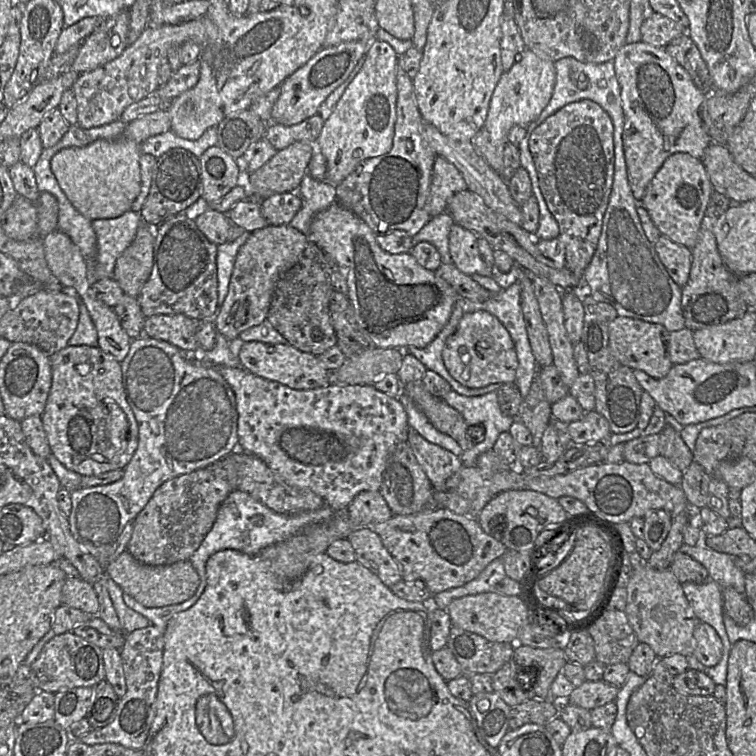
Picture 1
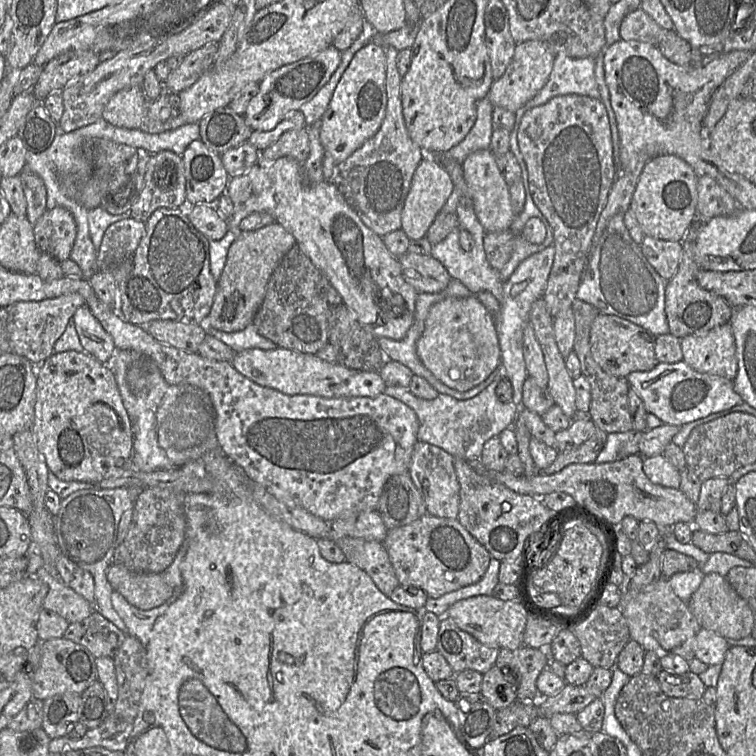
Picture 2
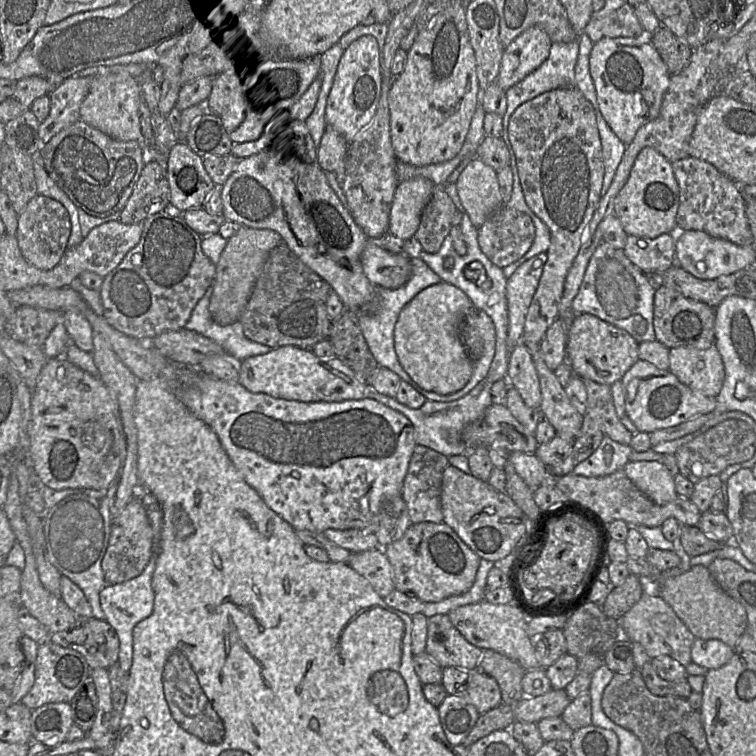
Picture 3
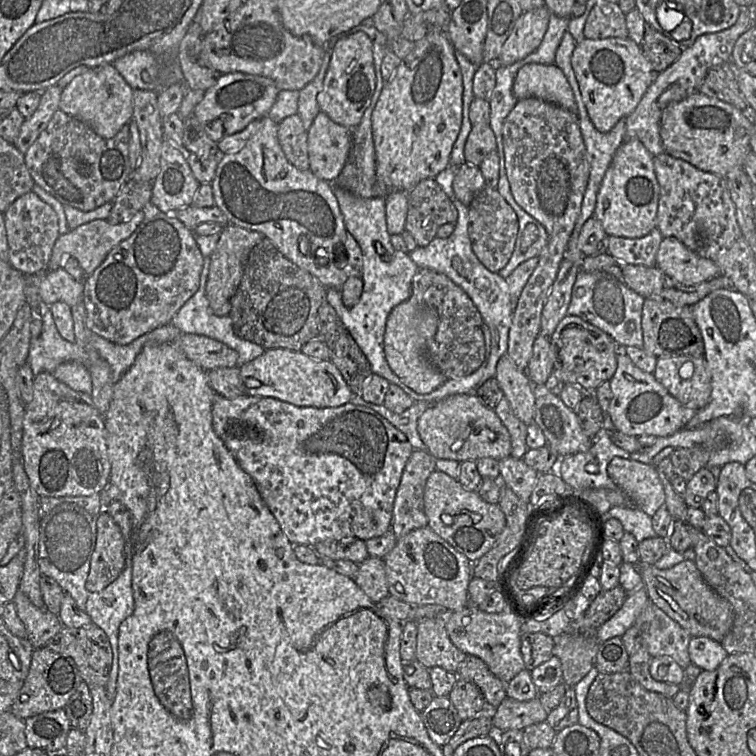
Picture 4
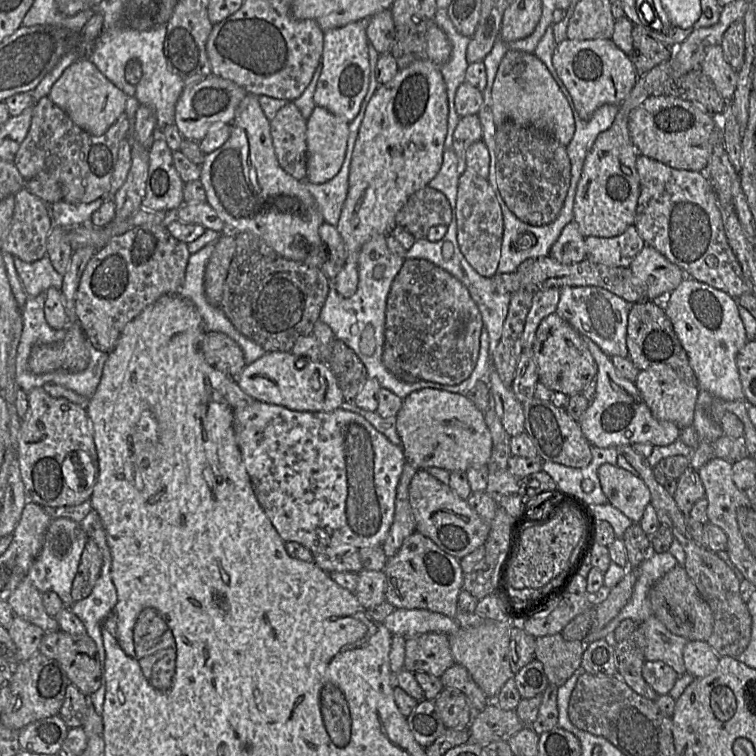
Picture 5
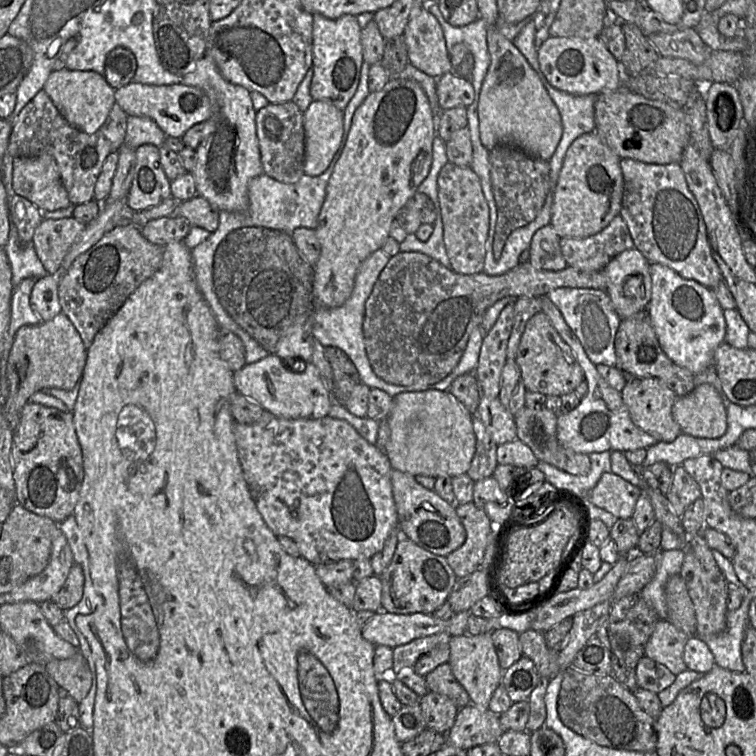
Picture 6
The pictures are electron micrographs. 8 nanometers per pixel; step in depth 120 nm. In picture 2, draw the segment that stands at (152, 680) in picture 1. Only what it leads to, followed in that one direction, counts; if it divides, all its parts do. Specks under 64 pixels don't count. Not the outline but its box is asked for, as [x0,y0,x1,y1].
[49,634,148,755]

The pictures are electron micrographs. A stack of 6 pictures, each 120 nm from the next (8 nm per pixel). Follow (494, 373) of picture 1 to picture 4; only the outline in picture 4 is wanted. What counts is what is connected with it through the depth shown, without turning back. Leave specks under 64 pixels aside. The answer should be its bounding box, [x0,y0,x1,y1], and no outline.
[384,296,448,394]

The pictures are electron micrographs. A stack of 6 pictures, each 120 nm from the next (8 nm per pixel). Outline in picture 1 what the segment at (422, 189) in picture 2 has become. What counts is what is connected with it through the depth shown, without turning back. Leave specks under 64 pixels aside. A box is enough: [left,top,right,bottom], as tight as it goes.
[426,157,467,218]

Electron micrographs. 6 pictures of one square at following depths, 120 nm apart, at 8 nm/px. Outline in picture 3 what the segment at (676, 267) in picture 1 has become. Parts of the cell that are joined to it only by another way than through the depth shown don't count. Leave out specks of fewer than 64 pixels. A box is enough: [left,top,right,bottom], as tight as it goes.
[623,234,675,274]

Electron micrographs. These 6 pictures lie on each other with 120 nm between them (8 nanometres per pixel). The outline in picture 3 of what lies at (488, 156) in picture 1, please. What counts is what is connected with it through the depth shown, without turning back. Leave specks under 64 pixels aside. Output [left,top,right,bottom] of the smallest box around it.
[456,27,552,228]

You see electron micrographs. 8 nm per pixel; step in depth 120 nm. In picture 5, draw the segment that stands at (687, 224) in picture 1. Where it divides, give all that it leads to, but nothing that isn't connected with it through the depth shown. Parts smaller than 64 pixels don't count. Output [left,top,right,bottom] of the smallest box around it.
[573,60,671,238]

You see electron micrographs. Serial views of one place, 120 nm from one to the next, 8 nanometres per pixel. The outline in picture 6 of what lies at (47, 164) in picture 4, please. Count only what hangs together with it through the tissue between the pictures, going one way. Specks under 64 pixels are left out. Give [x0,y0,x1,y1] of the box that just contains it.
[7,89,128,205]

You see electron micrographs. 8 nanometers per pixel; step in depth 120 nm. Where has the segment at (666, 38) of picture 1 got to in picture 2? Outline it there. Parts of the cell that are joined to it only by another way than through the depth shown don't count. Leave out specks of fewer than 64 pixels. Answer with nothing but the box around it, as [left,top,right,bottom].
[619,8,668,46]

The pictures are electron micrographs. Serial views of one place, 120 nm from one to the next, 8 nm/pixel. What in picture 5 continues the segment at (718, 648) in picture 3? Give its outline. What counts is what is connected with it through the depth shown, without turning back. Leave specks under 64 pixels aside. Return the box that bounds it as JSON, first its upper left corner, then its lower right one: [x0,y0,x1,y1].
[683,640,720,678]

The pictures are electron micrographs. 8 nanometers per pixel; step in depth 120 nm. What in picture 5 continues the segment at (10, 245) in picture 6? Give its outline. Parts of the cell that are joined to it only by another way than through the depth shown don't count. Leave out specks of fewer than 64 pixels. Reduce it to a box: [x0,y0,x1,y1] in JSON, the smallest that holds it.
[14,254,63,296]

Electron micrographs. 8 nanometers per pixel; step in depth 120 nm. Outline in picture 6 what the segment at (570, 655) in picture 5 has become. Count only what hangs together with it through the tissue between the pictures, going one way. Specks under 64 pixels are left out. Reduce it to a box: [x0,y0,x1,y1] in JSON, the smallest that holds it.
[519,629,560,679]

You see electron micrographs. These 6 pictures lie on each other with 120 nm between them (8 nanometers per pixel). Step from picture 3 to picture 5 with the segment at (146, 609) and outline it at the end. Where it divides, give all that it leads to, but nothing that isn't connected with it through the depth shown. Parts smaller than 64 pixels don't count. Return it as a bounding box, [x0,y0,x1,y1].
[69,560,117,682]

